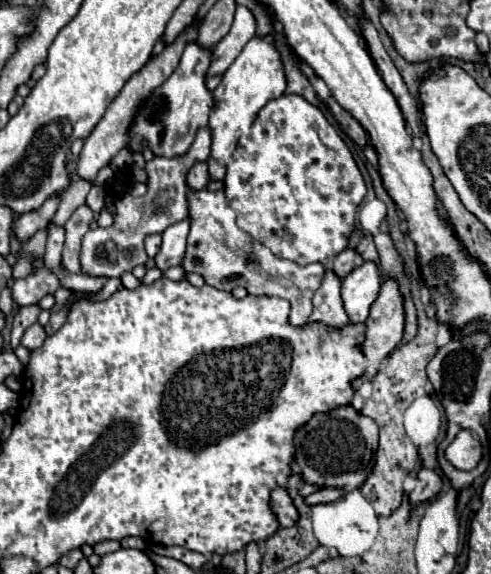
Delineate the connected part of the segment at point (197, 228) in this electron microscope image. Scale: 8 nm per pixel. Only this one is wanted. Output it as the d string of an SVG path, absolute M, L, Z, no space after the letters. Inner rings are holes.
M224 189L218 191L186 191L188 199L188 217L190 217L190 233L188 233L188 243L186 243L186 257L182 261L182 267L188 273L198 273L204 277L204 281L220 291L232 291L234 287L246 287L250 295L278 295L290 301L292 311L290 311L290 323L292 325L306 325L308 317L312 313L312 295L322 283L322 275L326 273L326 267L322 263L312 263L312 265L298 265L288 259L278 259L272 255L268 247L258 243L254 237L246 235L238 223L236 223L236 213L228 205L228 199L224 195Z

